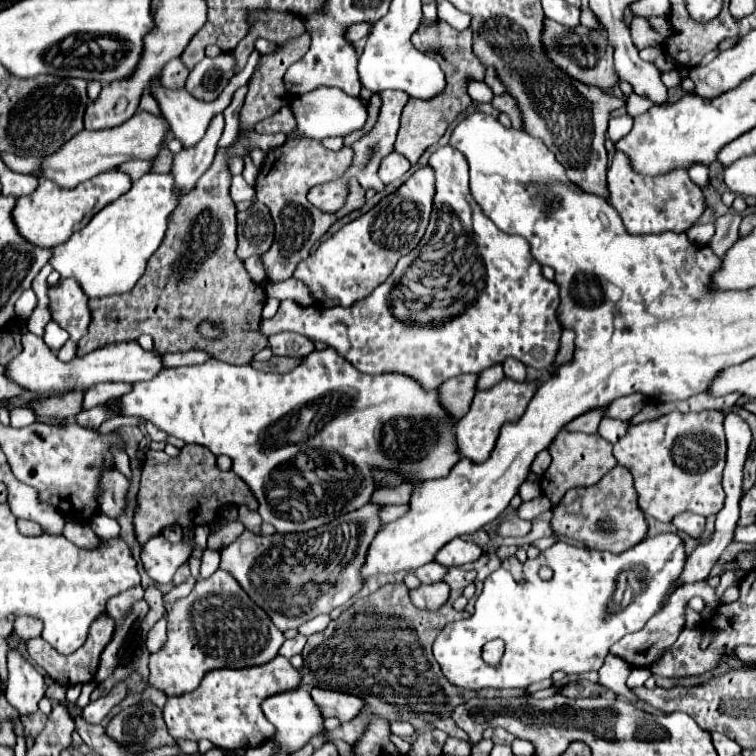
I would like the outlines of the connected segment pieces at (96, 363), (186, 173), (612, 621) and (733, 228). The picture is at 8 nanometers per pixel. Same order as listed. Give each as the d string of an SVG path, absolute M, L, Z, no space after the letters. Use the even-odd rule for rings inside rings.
M33 334L23 336L23 352L15 356L7 366L5 374L11 378L11 382L17 382L31 394L55 394L55 392L67 392L73 388L89 388L97 382L139 382L149 380L161 370L161 356L155 352L145 352L139 342L111 342L103 348L97 348L85 356L77 356L71 362L63 362L57 358L57 352L53 352L43 338L37 338Z
M217 114L209 124L207 134L195 148L181 150L179 154L175 154L169 174L173 176L175 190L179 190L181 196L191 192L199 176L211 166L221 134L223 134L223 114Z
M663 532L663 534L657 534L657 536L653 536L653 538L645 538L643 542L635 544L631 550L625 550L625 552L621 552L621 554L611 554L611 552L607 552L607 550L591 550L591 548L587 548L587 546L571 546L571 544L567 544L567 542L557 542L557 544L553 544L551 548L543 550L537 558L533 558L533 560L529 558L529 560L525 562L525 566L523 566L523 574L525 574L525 578L527 578L525 584L517 584L505 568L499 568L499 570L495 570L493 574L489 574L487 580L485 580L483 592L481 592L481 596L479 596L477 602L475 602L475 612L473 612L473 616L471 616L469 620L449 622L449 624L441 630L441 634L437 636L437 640L435 640L435 644L433 644L433 648L435 648L435 660L441 664L443 674L449 678L451 684L461 686L461 688L473 688L473 690L479 690L479 688L527 688L527 686L533 684L533 682L551 678L551 674L553 674L555 670L563 670L565 674L583 674L583 672L599 670L599 668L603 666L605 656L609 654L611 644L619 642L623 636L627 636L627 634L631 634L631 632L639 632L639 630L647 624L647 620L649 620L651 616L655 616L655 614L663 608L663 600L665 600L665 596L671 592L671 588L673 588L673 584L677 582L679 574L683 572L685 562L687 562L685 544L683 544L681 536L675 534L675 532ZM543 566L547 566L547 568L553 570L553 578L551 578L551 580L541 580L541 578L539 578L539 568L543 568ZM495 638L499 638L499 640L505 642L505 654L503 654L503 660L501 660L499 666L489 666L489 664L485 664L483 658L481 658L481 648L483 648L483 644L487 644L487 640L495 640Z
M725 214L717 218L715 222L715 236L709 240L711 250L721 256L737 238L739 238L739 224L741 224L741 214Z

